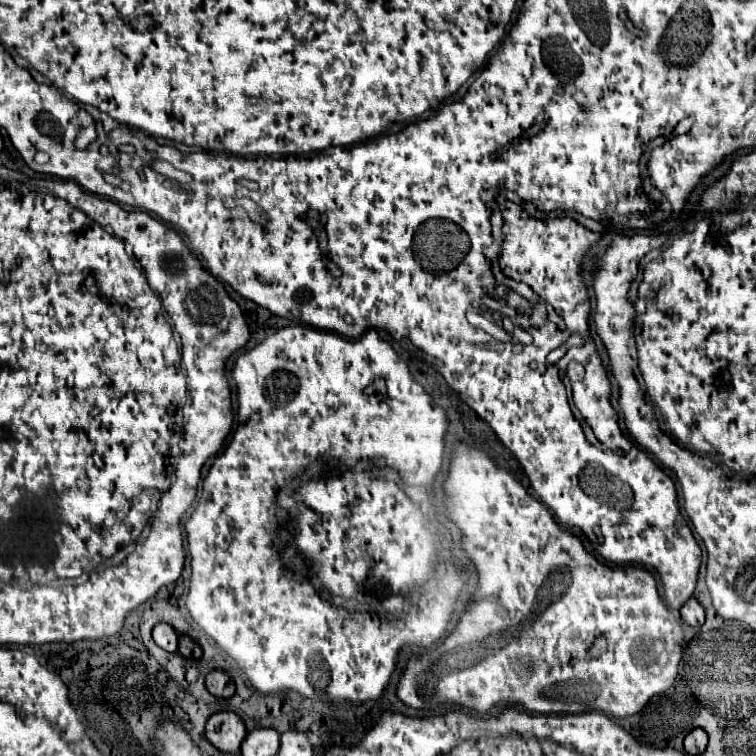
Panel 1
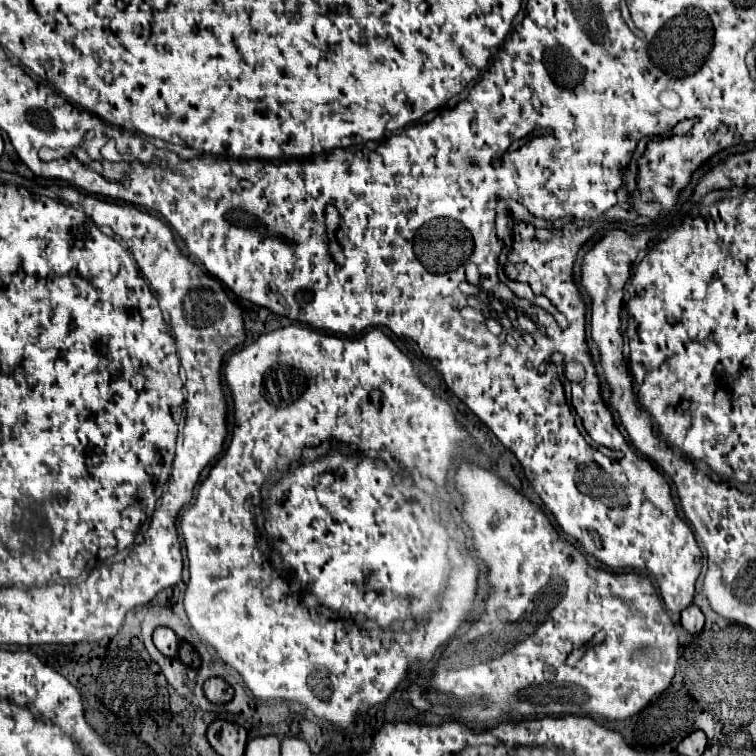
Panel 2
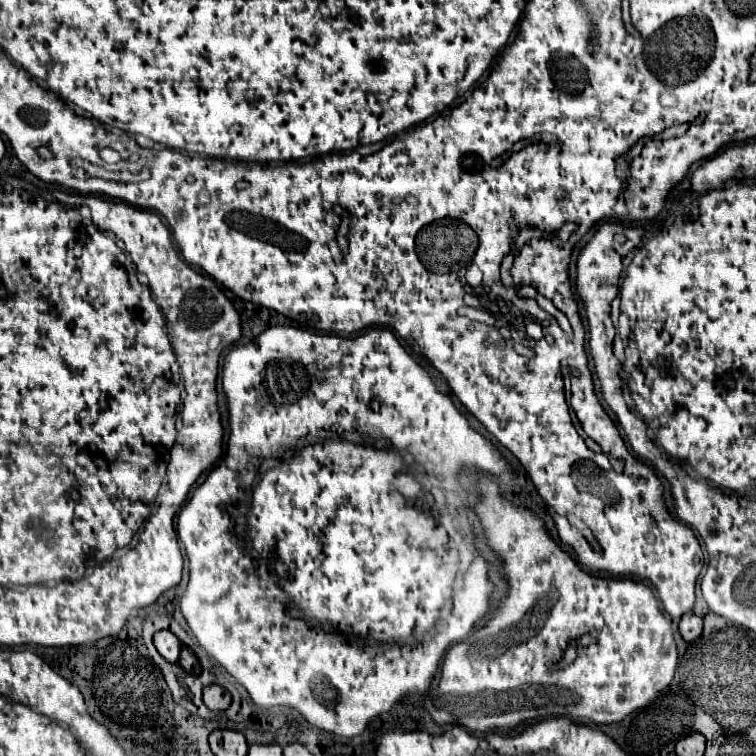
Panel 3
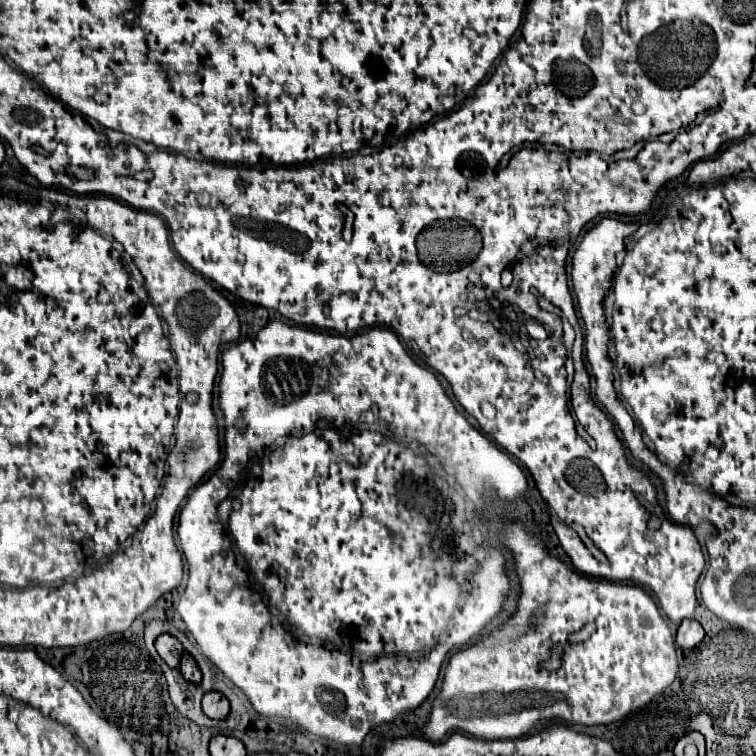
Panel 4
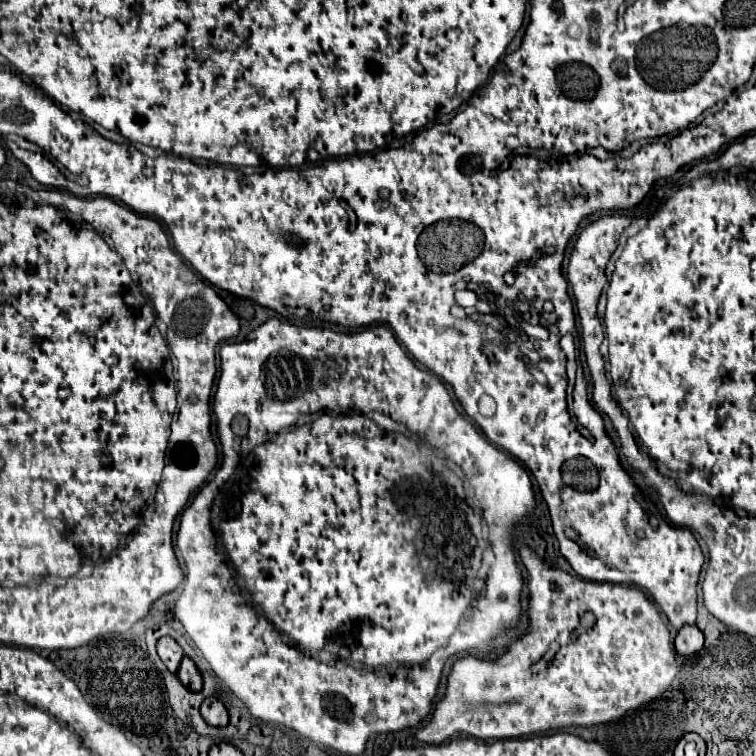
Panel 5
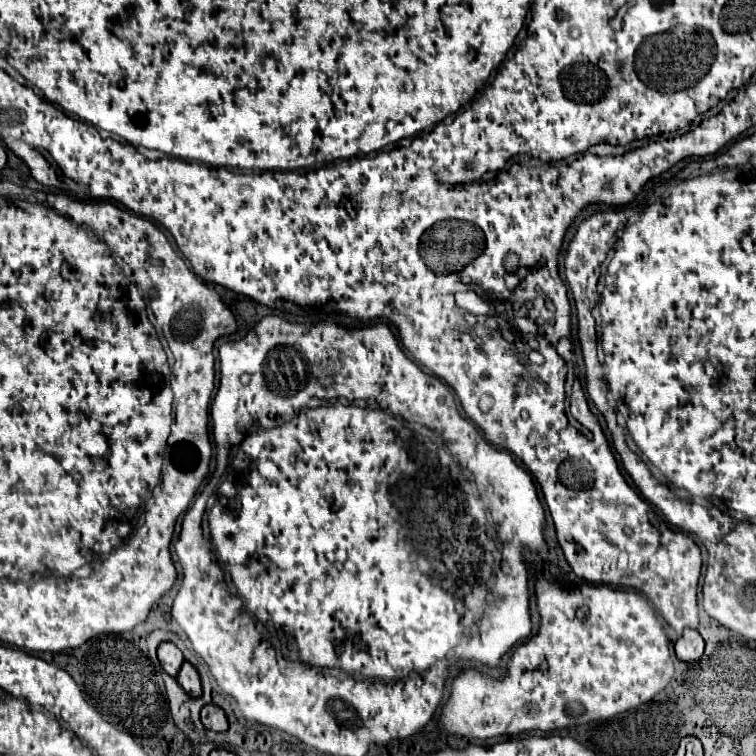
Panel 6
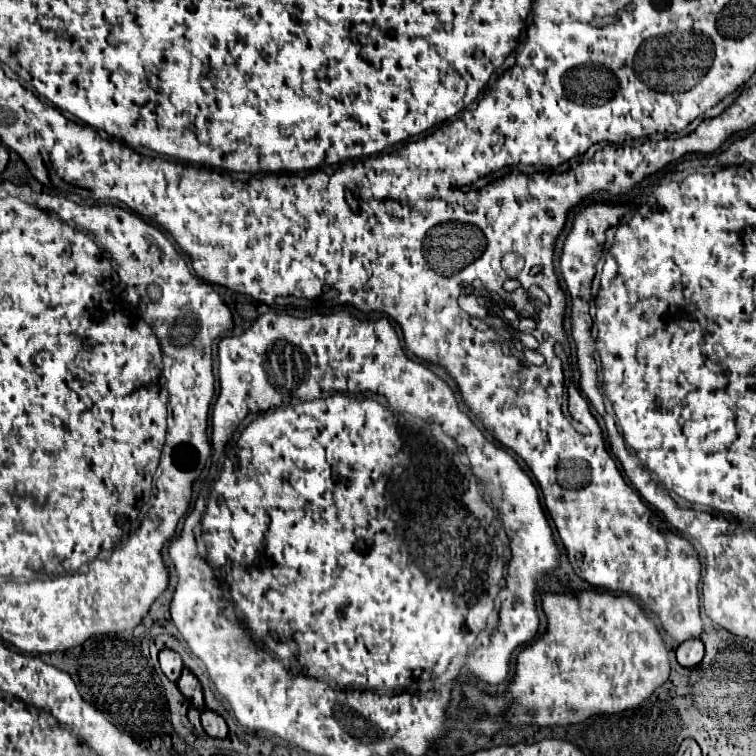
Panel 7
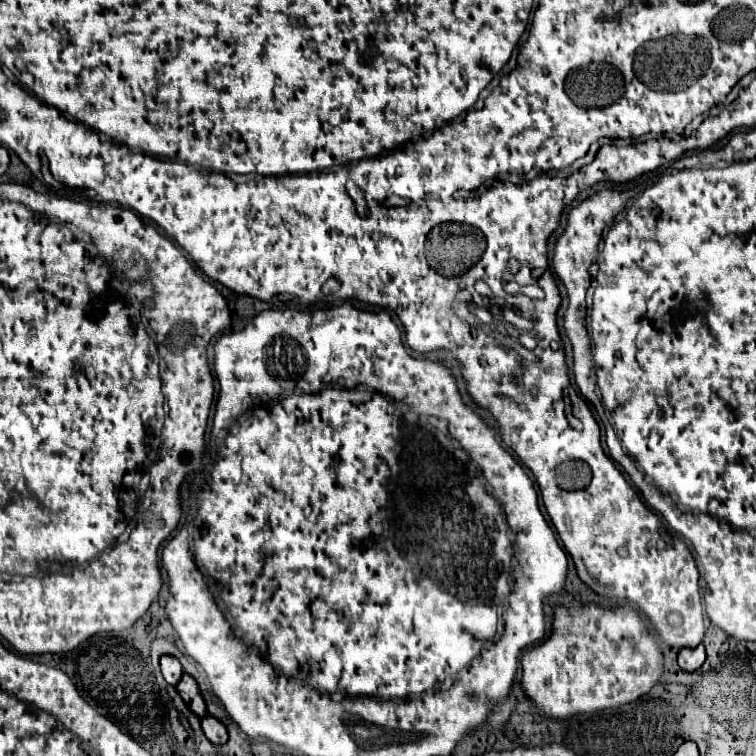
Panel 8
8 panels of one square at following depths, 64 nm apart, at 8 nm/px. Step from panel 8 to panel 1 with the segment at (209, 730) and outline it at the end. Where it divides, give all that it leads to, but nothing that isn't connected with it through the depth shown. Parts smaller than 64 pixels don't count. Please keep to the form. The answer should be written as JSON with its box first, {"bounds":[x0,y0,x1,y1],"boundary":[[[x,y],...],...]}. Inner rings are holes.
{"bounds":[206,668,236,698],"boundary":[[[220,668],[208,672],[208,676],[206,676],[206,688],[210,690],[210,694],[220,696],[220,698],[230,698],[234,694],[234,690],[236,690],[232,678],[224,670],[220,670]]]}

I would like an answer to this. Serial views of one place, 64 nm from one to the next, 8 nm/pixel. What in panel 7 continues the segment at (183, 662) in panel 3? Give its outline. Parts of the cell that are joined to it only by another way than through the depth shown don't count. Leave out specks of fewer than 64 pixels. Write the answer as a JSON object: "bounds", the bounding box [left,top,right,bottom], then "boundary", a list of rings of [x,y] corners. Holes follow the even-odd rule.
{"bounds":[178,668,204,708],"boundary":[[[184,668],[180,678],[178,678],[178,688],[180,692],[198,708],[204,706],[204,700],[202,700],[202,686],[200,682],[196,680],[196,676],[190,672],[190,668]]]}

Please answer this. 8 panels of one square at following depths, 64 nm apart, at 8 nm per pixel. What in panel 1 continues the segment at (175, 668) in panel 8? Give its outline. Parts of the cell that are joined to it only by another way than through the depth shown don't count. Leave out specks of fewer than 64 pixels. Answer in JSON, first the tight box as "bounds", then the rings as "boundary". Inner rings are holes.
{"bounds":[152,622,178,652],"boundary":[[[164,622],[156,624],[154,630],[152,630],[152,636],[154,636],[154,642],[160,648],[164,648],[168,652],[176,652],[176,648],[178,648],[178,634],[176,634],[176,630],[170,624],[164,624]]]}

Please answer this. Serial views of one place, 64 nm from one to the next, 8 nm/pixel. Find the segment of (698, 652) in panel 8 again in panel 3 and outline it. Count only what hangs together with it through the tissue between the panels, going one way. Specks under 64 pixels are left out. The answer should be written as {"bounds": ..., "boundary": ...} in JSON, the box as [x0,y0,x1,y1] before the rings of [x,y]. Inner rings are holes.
{"bounds":[680,612,702,642],"boundary":[[[686,612],[680,620],[680,634],[684,636],[684,640],[692,642],[702,634],[702,618],[696,616],[694,612]]]}

